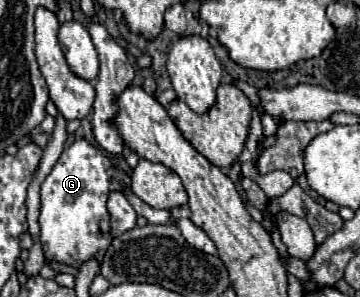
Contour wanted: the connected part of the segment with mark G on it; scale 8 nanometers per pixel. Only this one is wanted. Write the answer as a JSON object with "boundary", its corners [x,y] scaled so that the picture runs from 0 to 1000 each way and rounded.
{"boundary":[[[242,471],[192,485],[114,620],[108,761],[125,875],[197,902],[225,902],[242,875],[281,882],[297,828],[314,815],[297,667],[319,640],[347,646],[358,626],[358,586],[314,559],[308,532],[286,505],[253,492]]]}

